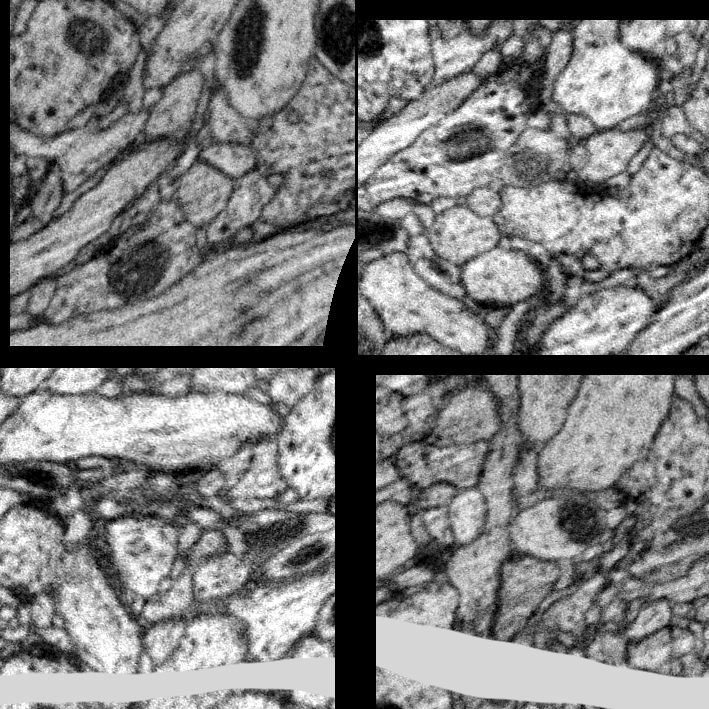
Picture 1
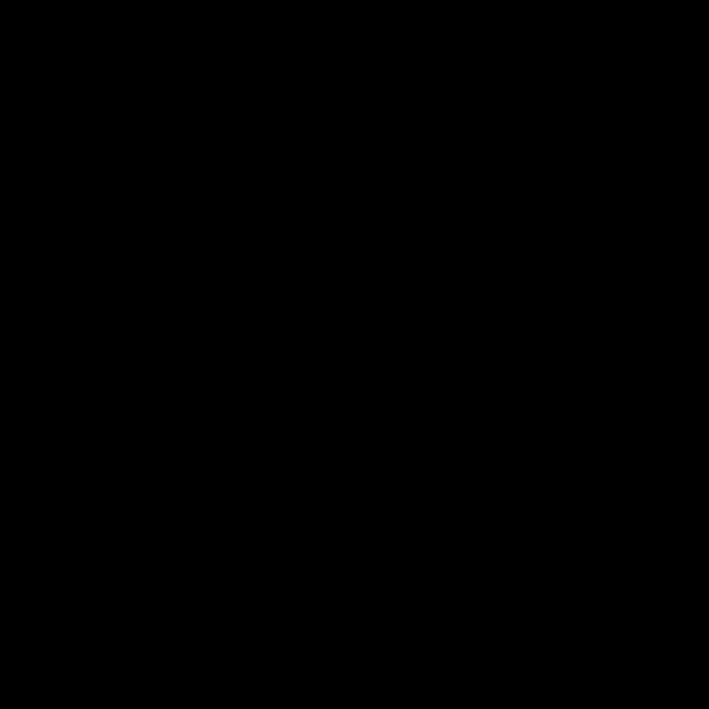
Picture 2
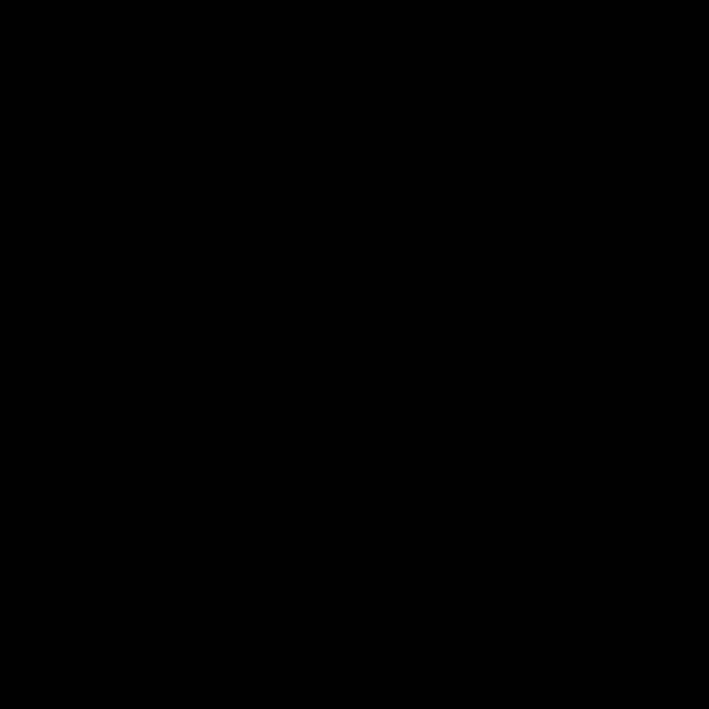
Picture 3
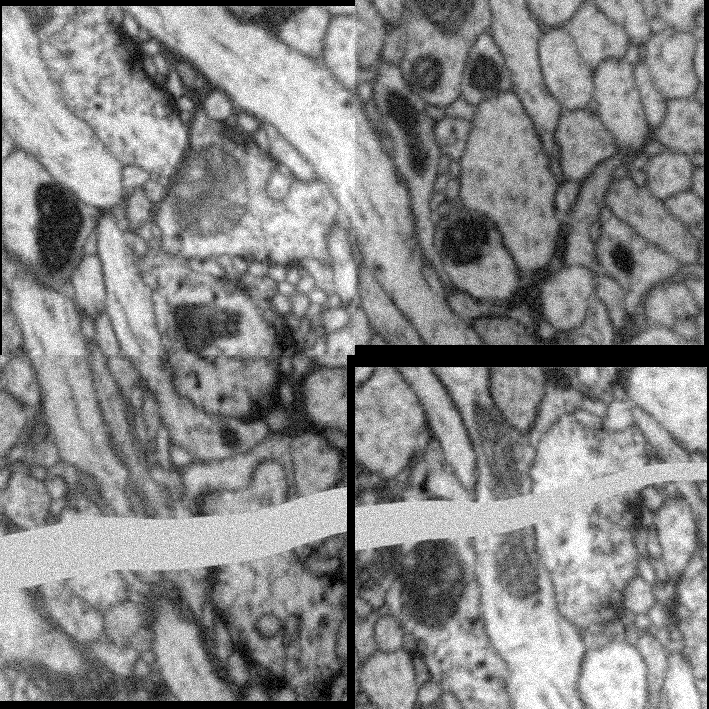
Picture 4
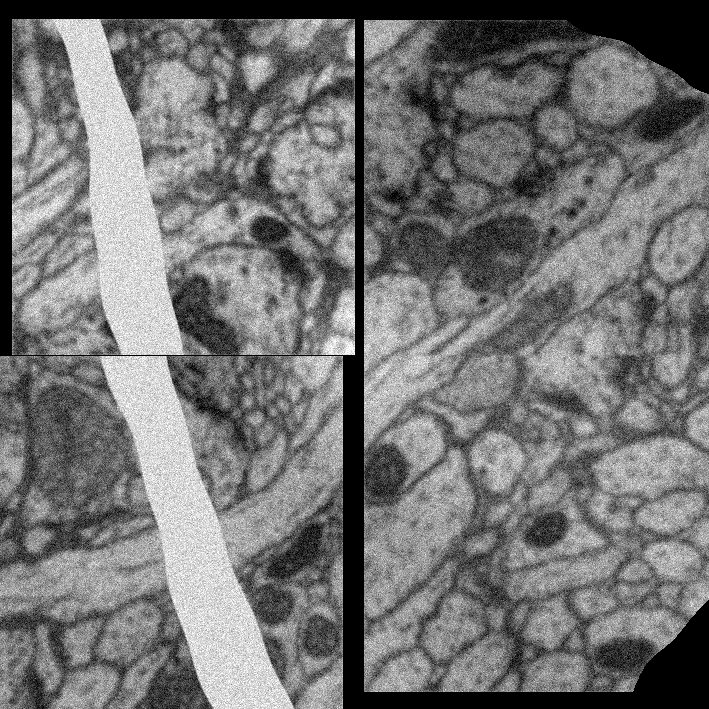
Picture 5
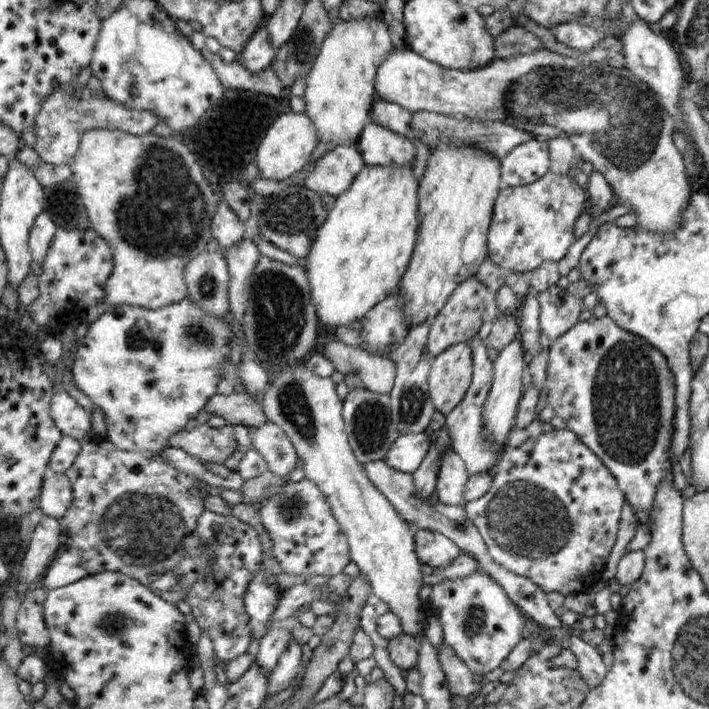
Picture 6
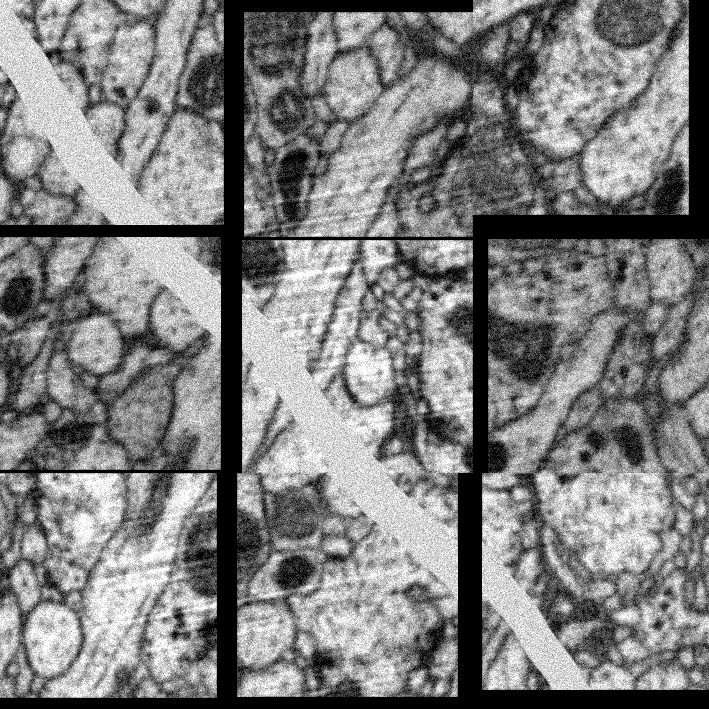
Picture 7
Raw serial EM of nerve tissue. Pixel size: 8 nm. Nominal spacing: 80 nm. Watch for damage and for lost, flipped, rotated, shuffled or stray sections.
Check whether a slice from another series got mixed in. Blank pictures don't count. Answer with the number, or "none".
6

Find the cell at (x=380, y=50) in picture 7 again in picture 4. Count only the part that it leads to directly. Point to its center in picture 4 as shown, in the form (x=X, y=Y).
(x=302, y=30)

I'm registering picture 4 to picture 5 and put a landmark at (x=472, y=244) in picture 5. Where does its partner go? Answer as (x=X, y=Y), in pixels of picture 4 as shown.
(x=409, y=582)

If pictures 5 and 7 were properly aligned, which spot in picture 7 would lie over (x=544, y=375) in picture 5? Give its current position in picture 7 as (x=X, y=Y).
(x=98, y=442)

